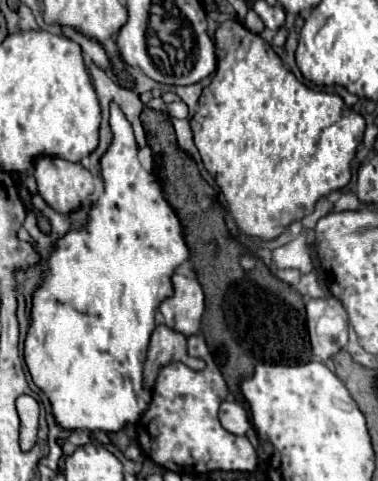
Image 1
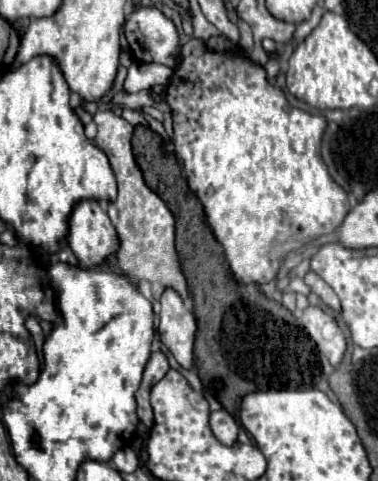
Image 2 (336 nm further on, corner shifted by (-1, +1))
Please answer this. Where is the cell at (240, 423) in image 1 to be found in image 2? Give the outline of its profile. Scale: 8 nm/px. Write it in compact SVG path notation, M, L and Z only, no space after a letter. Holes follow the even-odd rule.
M226 409L210 413L210 429L222 445L234 445L238 437L238 425Z

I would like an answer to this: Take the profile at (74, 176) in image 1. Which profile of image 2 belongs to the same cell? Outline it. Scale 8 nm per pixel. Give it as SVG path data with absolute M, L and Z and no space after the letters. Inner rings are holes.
M80 201L70 215L68 245L78 261L90 269L102 265L118 251L118 237L98 201Z

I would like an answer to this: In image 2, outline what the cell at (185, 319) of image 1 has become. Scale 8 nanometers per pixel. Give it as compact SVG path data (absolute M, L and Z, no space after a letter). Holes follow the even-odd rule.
M172 289L162 293L162 313L158 323L160 341L168 347L180 367L192 369L194 367L194 333L196 333L196 319L184 307L180 295Z

